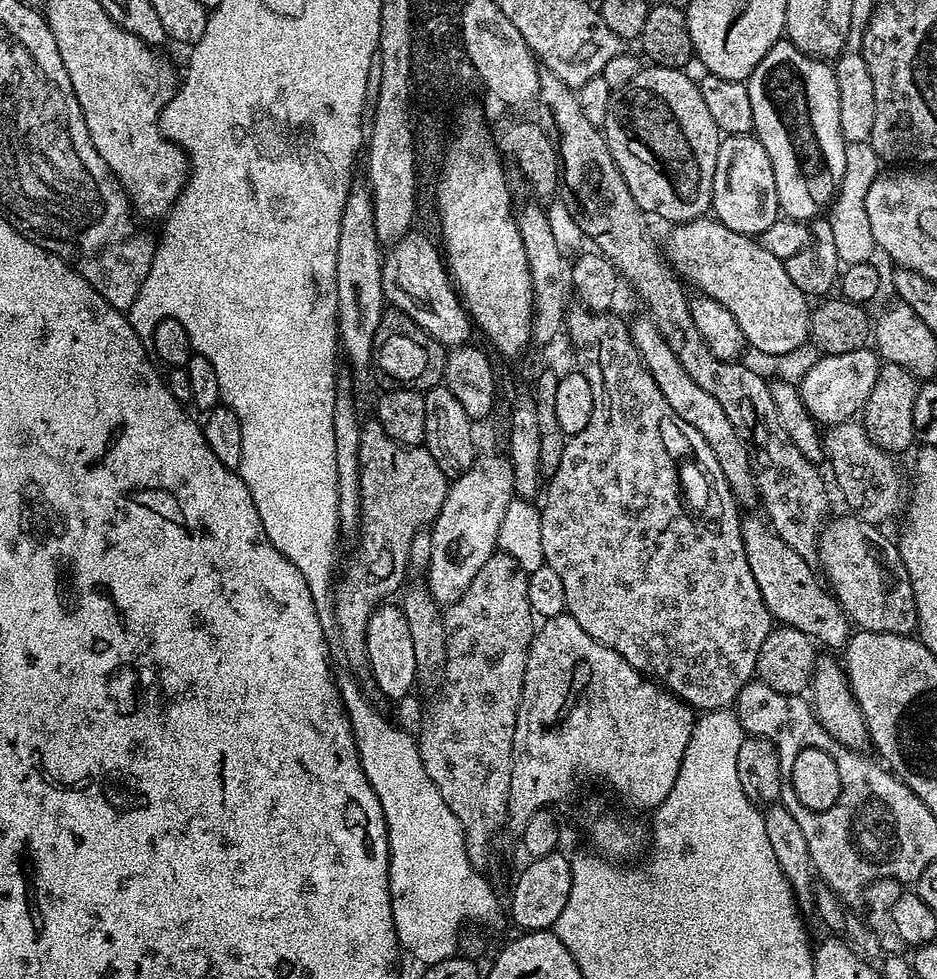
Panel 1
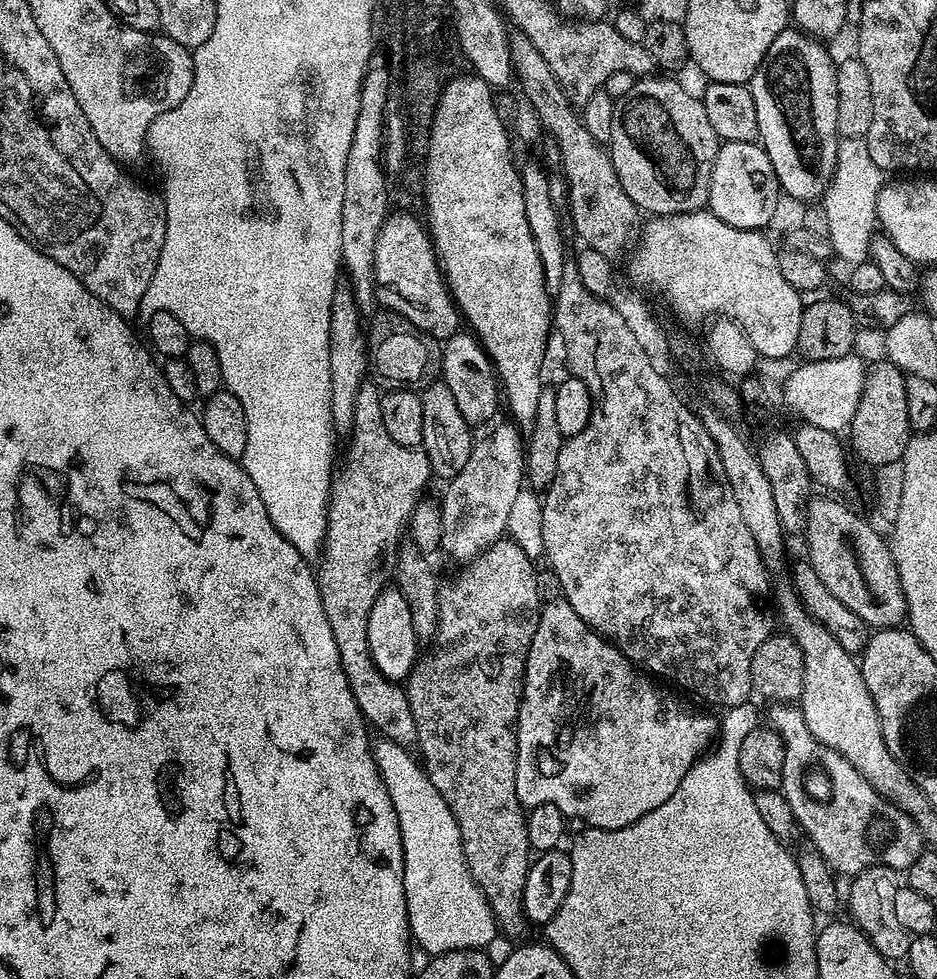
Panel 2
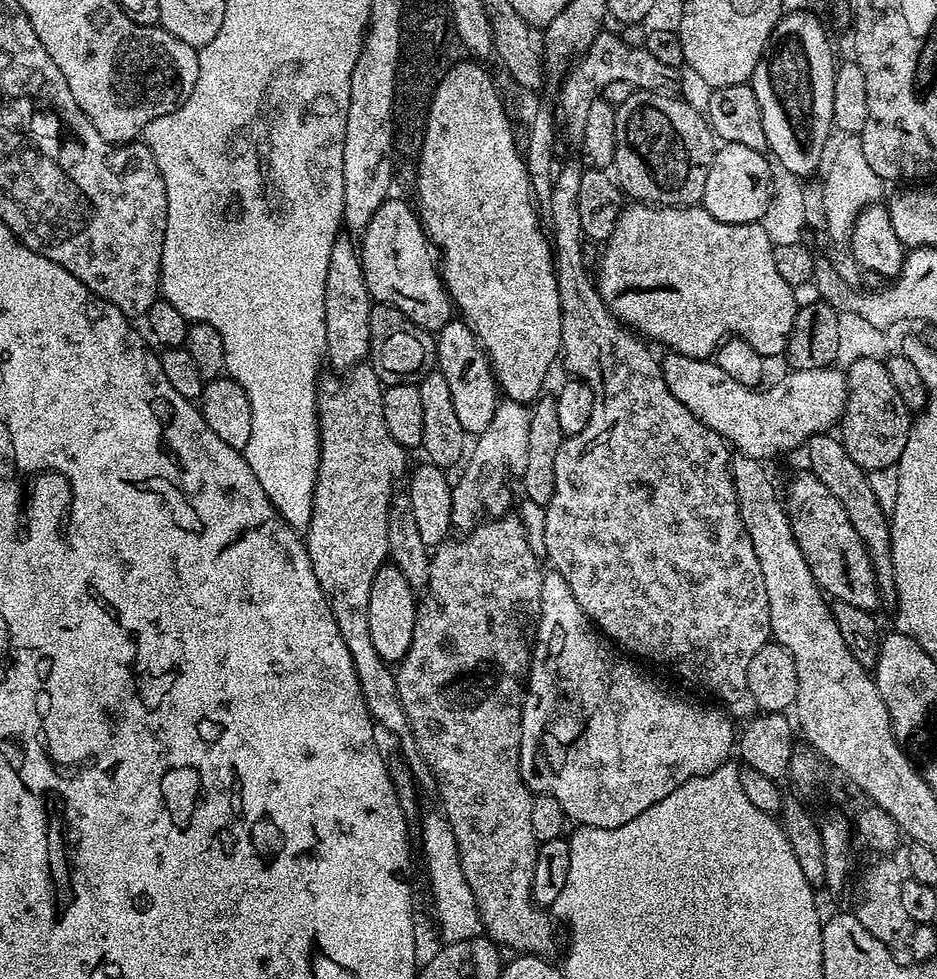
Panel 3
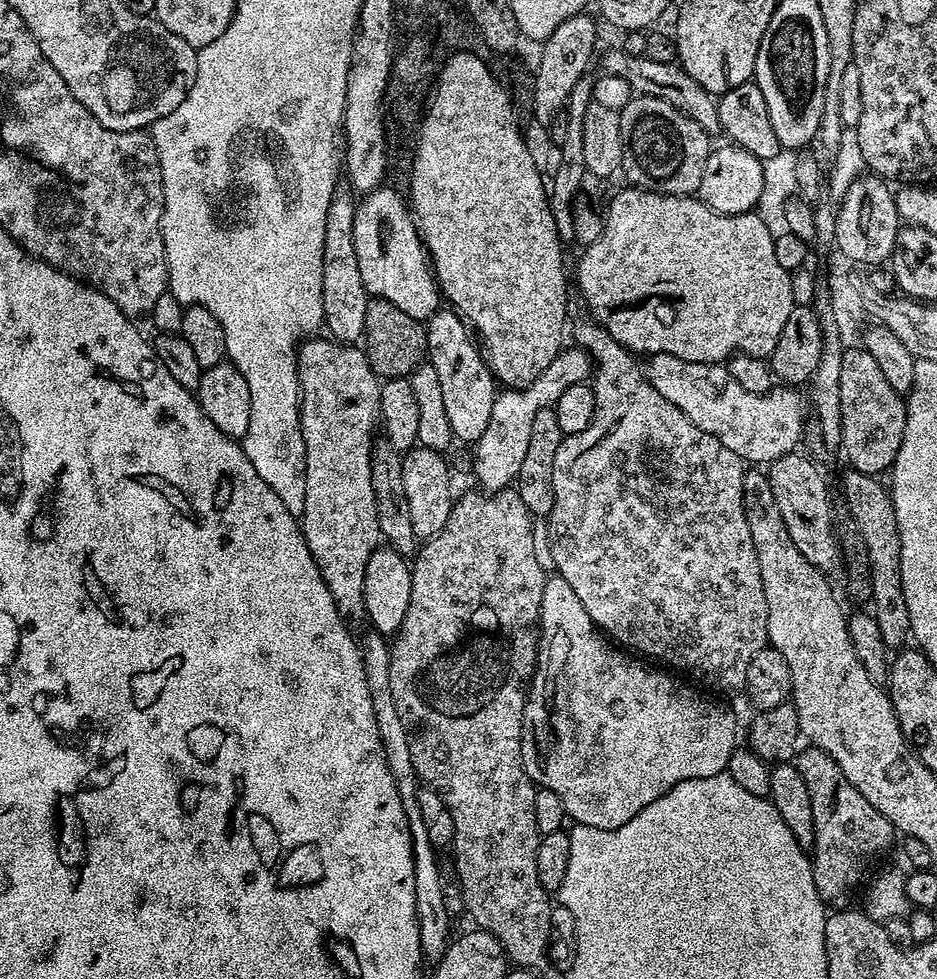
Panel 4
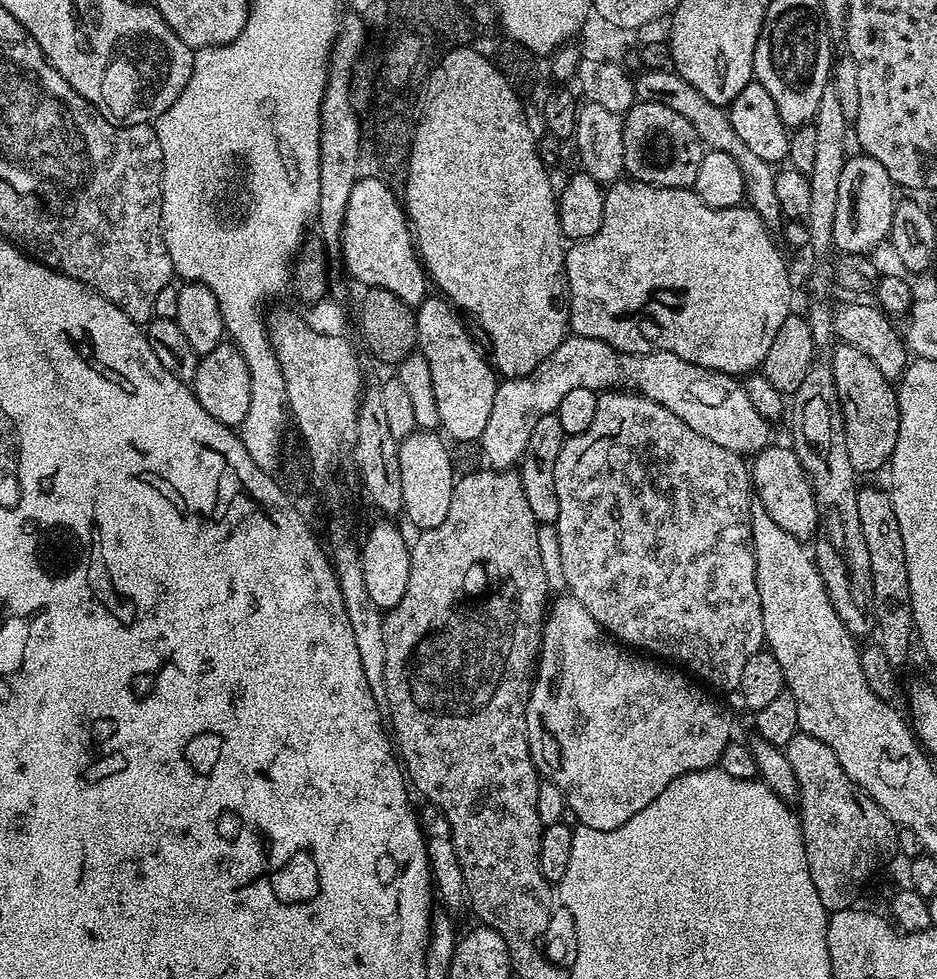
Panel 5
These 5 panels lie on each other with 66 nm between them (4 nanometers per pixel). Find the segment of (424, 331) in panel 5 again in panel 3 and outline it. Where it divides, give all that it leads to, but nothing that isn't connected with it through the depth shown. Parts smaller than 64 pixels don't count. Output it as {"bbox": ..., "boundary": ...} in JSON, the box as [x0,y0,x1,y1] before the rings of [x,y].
{"bbox":[434,318,498,434],"boundary":[[[460,318],[449,320],[446,326],[435,333],[434,339],[438,371],[446,378],[446,386],[450,386],[450,398],[454,402],[454,411],[458,413],[462,430],[466,434],[478,434],[486,430],[486,426],[490,426],[490,418],[494,418],[498,403],[498,385],[488,362],[488,353],[481,348],[476,335]]]}

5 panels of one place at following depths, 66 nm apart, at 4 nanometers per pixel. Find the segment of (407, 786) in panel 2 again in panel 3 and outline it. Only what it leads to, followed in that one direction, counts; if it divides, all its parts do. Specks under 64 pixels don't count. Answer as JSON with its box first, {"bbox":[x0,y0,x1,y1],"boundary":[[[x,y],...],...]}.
{"bbox":[424,815,482,944],"boundary":[[[425,815],[424,826],[424,868],[428,871],[428,888],[432,891],[432,908],[436,911],[436,920],[440,923],[440,936],[444,944],[453,944],[469,940],[481,935],[482,925],[478,906],[474,902],[474,894],[470,894],[470,886],[466,882],[466,874],[462,874],[460,851],[452,828],[443,815]]]}

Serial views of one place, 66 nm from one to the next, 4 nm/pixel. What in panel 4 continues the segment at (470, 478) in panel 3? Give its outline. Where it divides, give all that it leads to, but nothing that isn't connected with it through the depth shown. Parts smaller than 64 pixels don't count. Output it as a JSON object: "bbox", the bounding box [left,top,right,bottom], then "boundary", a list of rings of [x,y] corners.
{"bbox":[474,346,593,493],"boundary":[[[568,346],[556,355],[554,362],[550,362],[550,366],[546,366],[546,370],[542,370],[542,374],[538,374],[538,378],[534,378],[534,382],[530,382],[530,386],[509,388],[497,395],[494,410],[490,410],[490,423],[486,426],[486,430],[482,430],[482,438],[475,441],[474,444],[474,448],[476,448],[476,480],[481,484],[477,485],[485,493],[503,492],[515,481],[516,475],[522,470],[522,461],[526,458],[526,446],[530,443],[530,429],[534,418],[538,415],[538,410],[555,406],[565,390],[570,390],[570,386],[575,384],[585,383],[593,375],[593,372],[592,357],[578,347]]]}

